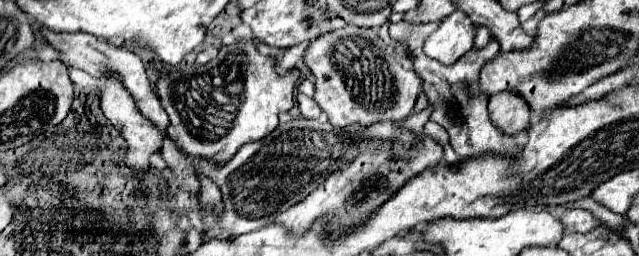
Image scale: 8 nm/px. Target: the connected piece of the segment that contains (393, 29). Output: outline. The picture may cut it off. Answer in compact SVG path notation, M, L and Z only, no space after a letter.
M404 21L390 25L390 37L402 45L406 45L408 53L410 53L410 61L414 65L414 71L418 73L418 77L424 83L424 93L428 97L428 103L432 107L432 115L430 119L440 123L448 135L450 135L450 143L454 147L454 151L458 153L458 157L474 157L486 151L494 151L494 153L518 153L520 151L520 143L526 141L524 133L518 135L506 135L502 133L494 123L490 123L490 113L488 113L488 95L482 91L470 91L470 85L478 81L480 77L480 69L494 59L494 55L498 53L498 41L490 39L490 43L484 49L470 49L468 53L464 53L454 65L440 65L440 61L434 61L432 57L426 57L426 53L422 53L424 41L430 37L430 33L434 33L438 29L438 23L426 23L426 25L406 25Z

